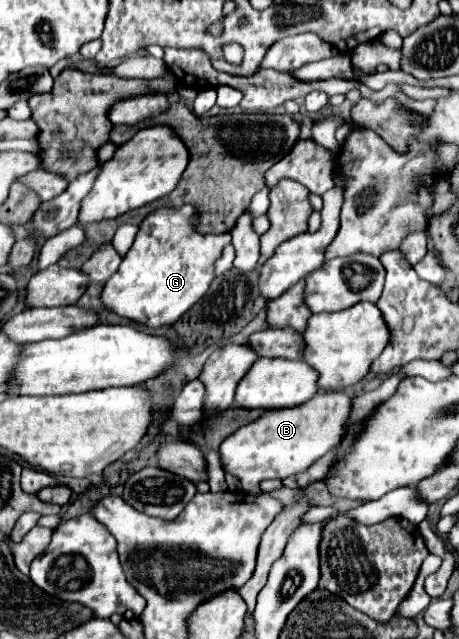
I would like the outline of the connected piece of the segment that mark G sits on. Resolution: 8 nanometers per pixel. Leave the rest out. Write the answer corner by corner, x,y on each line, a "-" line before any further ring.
192,204
152,212
124,256
116,274
112,274
102,290
102,306
118,316
150,328
174,324
190,310
214,280
214,260
222,248
230,244
230,234
196,234
196,210

